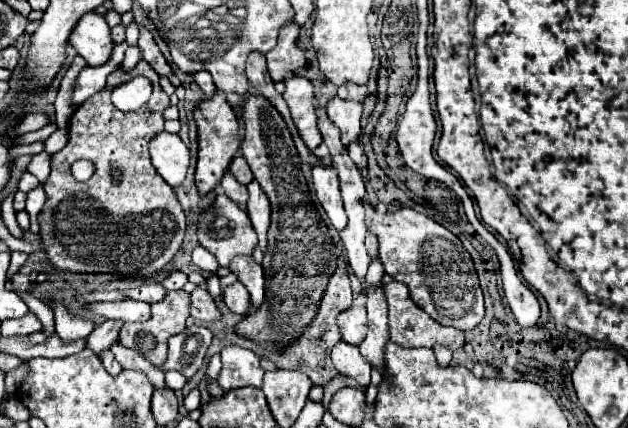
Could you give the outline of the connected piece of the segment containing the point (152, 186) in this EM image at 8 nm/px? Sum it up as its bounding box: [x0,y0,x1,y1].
[39,60,185,278]

